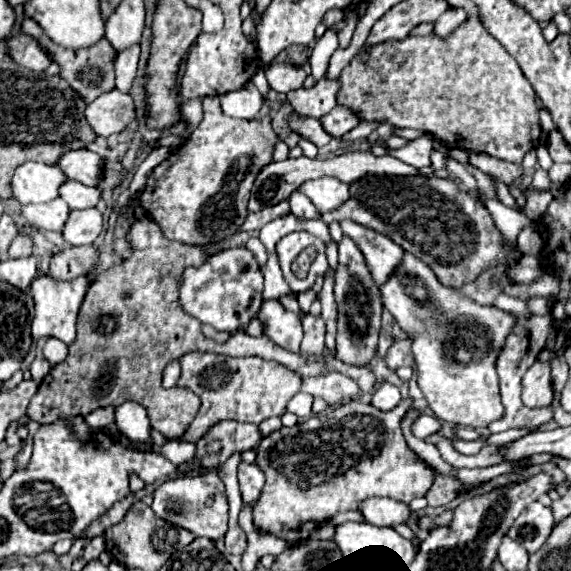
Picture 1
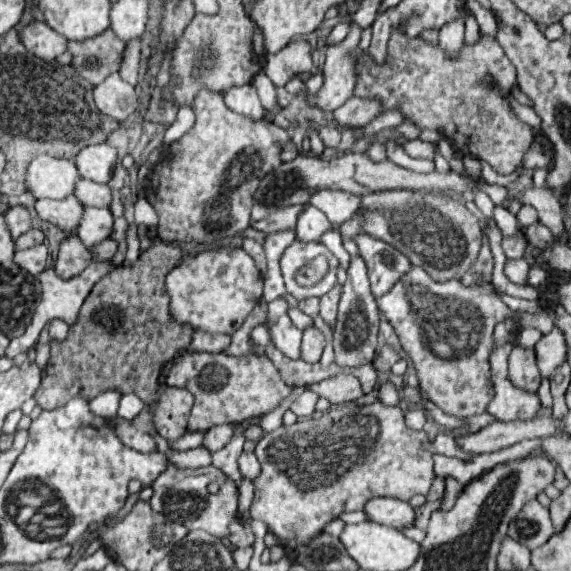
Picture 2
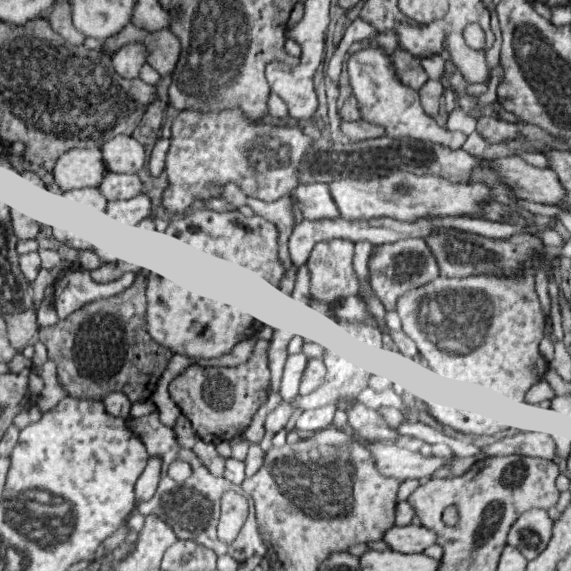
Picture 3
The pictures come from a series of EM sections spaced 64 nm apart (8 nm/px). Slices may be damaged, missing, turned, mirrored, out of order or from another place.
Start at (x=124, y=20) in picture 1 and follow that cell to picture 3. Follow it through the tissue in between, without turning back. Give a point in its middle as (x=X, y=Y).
(x=148, y=14)

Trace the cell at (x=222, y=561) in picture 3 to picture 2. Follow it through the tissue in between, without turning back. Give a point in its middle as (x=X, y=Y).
(x=242, y=556)

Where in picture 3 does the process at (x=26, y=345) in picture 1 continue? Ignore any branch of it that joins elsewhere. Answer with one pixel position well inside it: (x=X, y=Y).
(x=0, y=279)

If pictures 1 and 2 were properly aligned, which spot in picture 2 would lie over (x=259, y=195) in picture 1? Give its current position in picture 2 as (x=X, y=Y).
(x=259, y=199)

